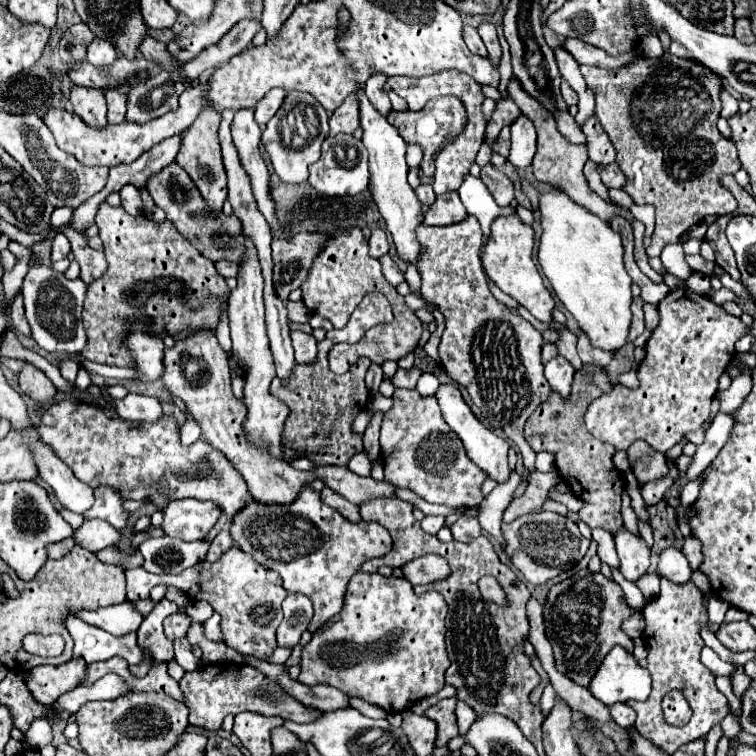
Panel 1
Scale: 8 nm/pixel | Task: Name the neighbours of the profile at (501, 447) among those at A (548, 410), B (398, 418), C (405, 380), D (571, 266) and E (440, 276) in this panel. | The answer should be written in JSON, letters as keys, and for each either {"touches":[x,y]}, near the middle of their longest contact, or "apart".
{"A":"apart","B":{"touches":[459,438]},"C":"apart","D":"apart","E":{"touches":[497,432]}}

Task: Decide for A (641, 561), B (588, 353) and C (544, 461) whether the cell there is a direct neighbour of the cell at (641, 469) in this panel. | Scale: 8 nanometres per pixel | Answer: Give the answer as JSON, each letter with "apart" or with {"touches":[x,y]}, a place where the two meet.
{"A":"apart","B":"apart","C":"apart"}

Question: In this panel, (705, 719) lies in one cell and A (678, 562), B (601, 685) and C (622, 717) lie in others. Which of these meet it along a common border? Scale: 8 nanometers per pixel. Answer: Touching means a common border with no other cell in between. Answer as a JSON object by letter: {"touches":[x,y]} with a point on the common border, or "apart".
{"A":{"touches":[675,582]},"B":{"touches":[650,686]},"C":{"touches":[634,711]}}

